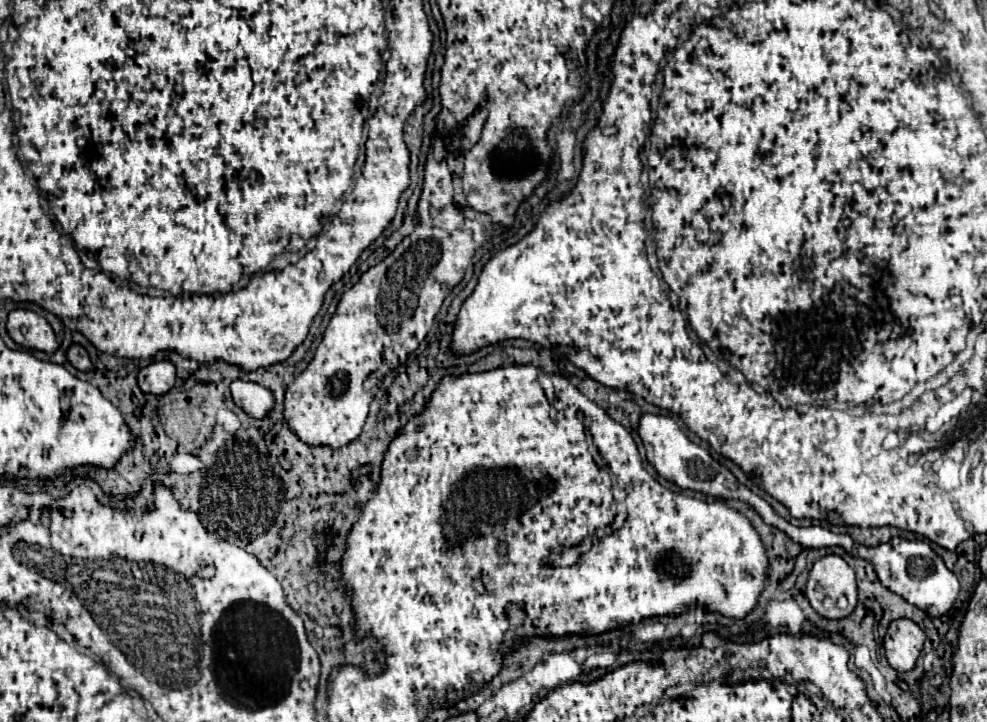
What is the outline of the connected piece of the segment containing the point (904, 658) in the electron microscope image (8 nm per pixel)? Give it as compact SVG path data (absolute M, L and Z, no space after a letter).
M908 618L894 620L884 636L884 650L890 666L898 672L912 670L916 666L924 640L926 634L916 622Z

